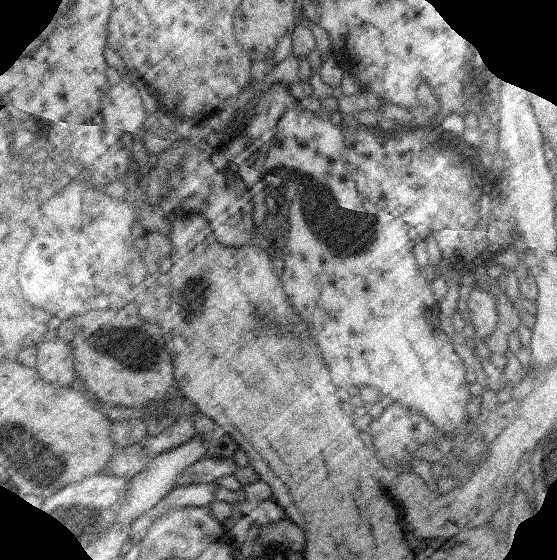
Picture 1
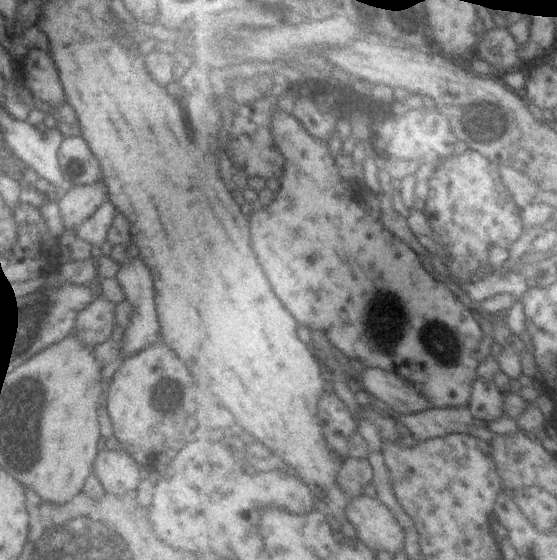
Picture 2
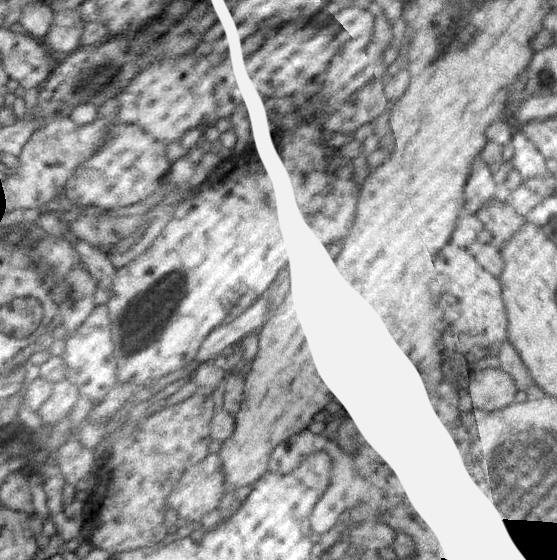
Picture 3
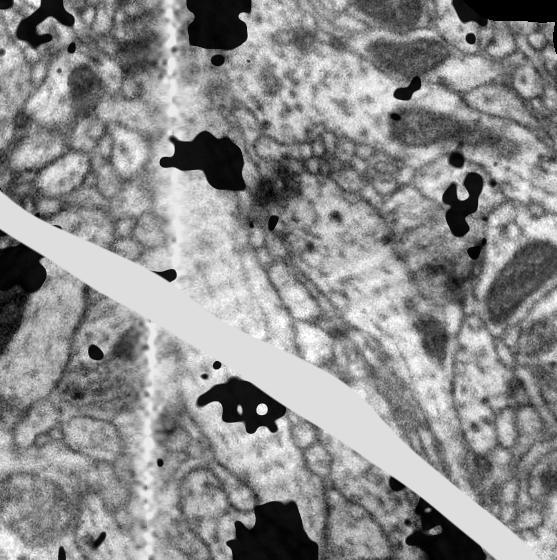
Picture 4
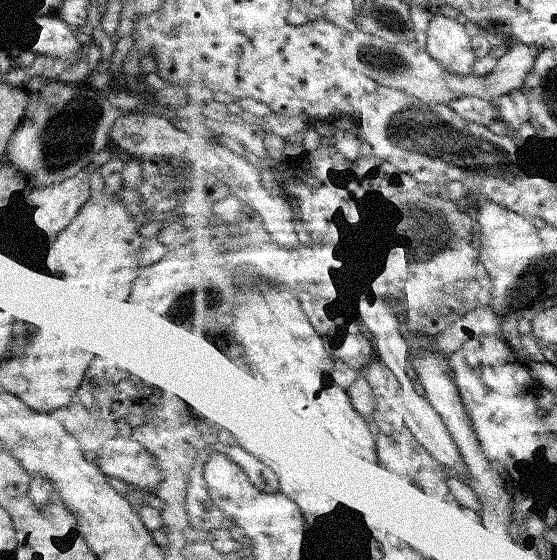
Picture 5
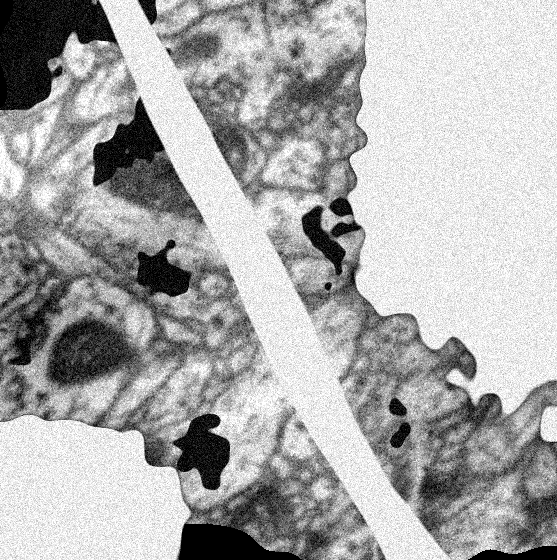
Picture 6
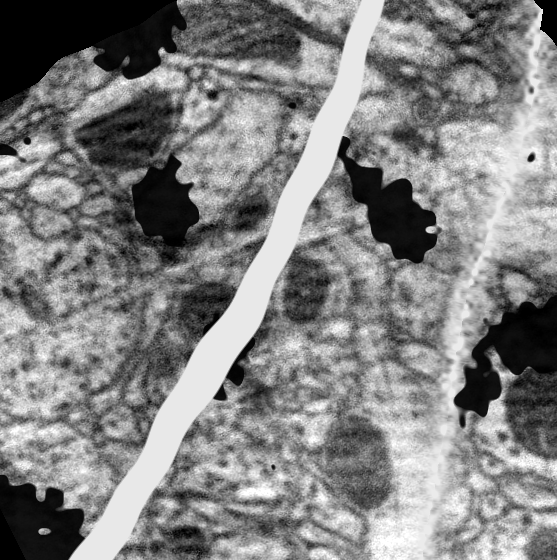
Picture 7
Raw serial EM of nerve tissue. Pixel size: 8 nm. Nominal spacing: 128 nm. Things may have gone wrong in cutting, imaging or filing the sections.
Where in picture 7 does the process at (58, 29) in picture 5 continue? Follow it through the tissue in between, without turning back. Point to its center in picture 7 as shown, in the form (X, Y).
(51, 186)

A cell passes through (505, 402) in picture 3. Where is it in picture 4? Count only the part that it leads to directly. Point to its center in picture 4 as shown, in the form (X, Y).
(94, 440)

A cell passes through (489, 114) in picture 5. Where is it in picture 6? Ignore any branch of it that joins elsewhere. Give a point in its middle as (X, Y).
(183, 17)

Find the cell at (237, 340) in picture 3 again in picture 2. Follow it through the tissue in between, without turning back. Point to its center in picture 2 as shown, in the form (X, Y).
(401, 397)

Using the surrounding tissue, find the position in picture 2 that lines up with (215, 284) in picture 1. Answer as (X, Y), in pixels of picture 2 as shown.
(260, 380)

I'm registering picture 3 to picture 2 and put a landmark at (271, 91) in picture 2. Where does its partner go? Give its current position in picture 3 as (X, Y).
(352, 2)

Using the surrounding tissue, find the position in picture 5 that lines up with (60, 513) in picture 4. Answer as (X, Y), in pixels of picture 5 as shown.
(86, 534)

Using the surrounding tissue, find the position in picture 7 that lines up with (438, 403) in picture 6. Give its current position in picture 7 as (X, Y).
(474, 131)

